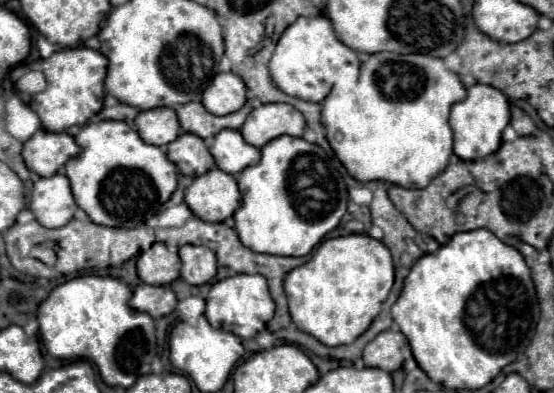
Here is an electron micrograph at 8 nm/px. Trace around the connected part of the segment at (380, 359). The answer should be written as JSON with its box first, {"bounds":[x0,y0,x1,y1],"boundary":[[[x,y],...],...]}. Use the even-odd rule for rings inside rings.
{"bounds":[364,330,412,372],"boundary":[[[398,330],[380,332],[364,348],[364,362],[366,362],[366,366],[382,368],[386,372],[398,370],[409,358],[412,358],[410,345],[406,337]]]}

